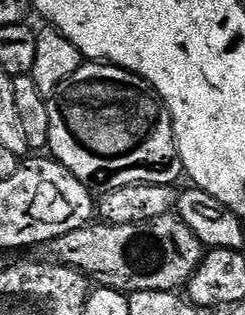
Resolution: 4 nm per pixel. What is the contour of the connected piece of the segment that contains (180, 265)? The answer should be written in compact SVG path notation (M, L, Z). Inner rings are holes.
M173 213L135 225L97 221L44 244L43 251L49 254L46 256L52 262L74 267L96 286L126 293L184 288L207 254L199 237L195 237L189 226Z

